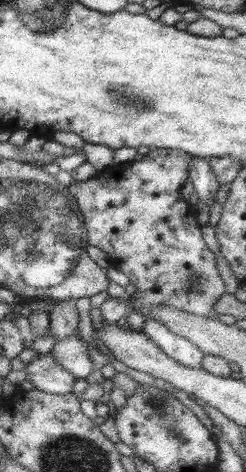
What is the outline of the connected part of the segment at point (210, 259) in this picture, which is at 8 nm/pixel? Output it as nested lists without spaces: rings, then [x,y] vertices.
[[[150,148],[141,151],[139,158],[128,165],[112,165],[92,179],[69,186],[69,192],[79,204],[88,230],[88,243],[102,249],[110,266],[120,269],[137,287],[129,298],[133,311],[140,311],[158,304],[176,307],[182,311],[208,318],[219,318],[214,304],[225,294],[226,285],[218,272],[216,256],[202,238],[201,226],[197,223],[196,210],[186,201],[180,191],[189,181],[188,165],[191,155],[182,150]]]

